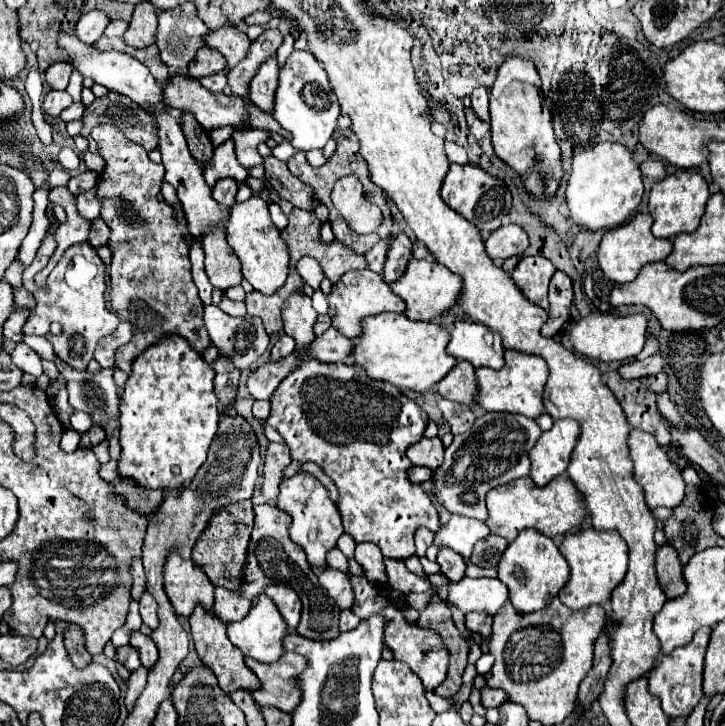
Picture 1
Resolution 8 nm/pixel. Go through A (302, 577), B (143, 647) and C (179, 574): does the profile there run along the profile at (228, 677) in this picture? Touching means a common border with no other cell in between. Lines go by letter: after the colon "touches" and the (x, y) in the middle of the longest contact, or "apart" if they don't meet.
A: touches (218, 615)
B: apart
C: touches (200, 605)

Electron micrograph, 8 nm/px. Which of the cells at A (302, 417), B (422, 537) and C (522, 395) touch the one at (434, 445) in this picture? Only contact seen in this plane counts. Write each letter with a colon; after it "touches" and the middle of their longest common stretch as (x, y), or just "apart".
A: touches (407, 449)
B: apart
C: apart

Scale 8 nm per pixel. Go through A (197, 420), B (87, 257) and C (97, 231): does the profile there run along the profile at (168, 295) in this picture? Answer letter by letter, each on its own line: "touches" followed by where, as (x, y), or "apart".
A: touches (161, 338)
B: touches (116, 314)
C: touches (108, 229)

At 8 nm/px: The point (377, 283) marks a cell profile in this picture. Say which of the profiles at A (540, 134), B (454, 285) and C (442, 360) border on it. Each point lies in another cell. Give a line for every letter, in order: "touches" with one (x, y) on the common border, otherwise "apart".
A: apart
B: touches (398, 296)
C: touches (374, 314)

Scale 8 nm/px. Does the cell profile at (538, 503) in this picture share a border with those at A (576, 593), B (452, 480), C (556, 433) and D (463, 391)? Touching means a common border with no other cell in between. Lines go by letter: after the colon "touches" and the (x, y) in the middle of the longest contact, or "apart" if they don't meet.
A: touches (575, 529)
B: touches (494, 488)
C: touches (547, 483)
D: apart

